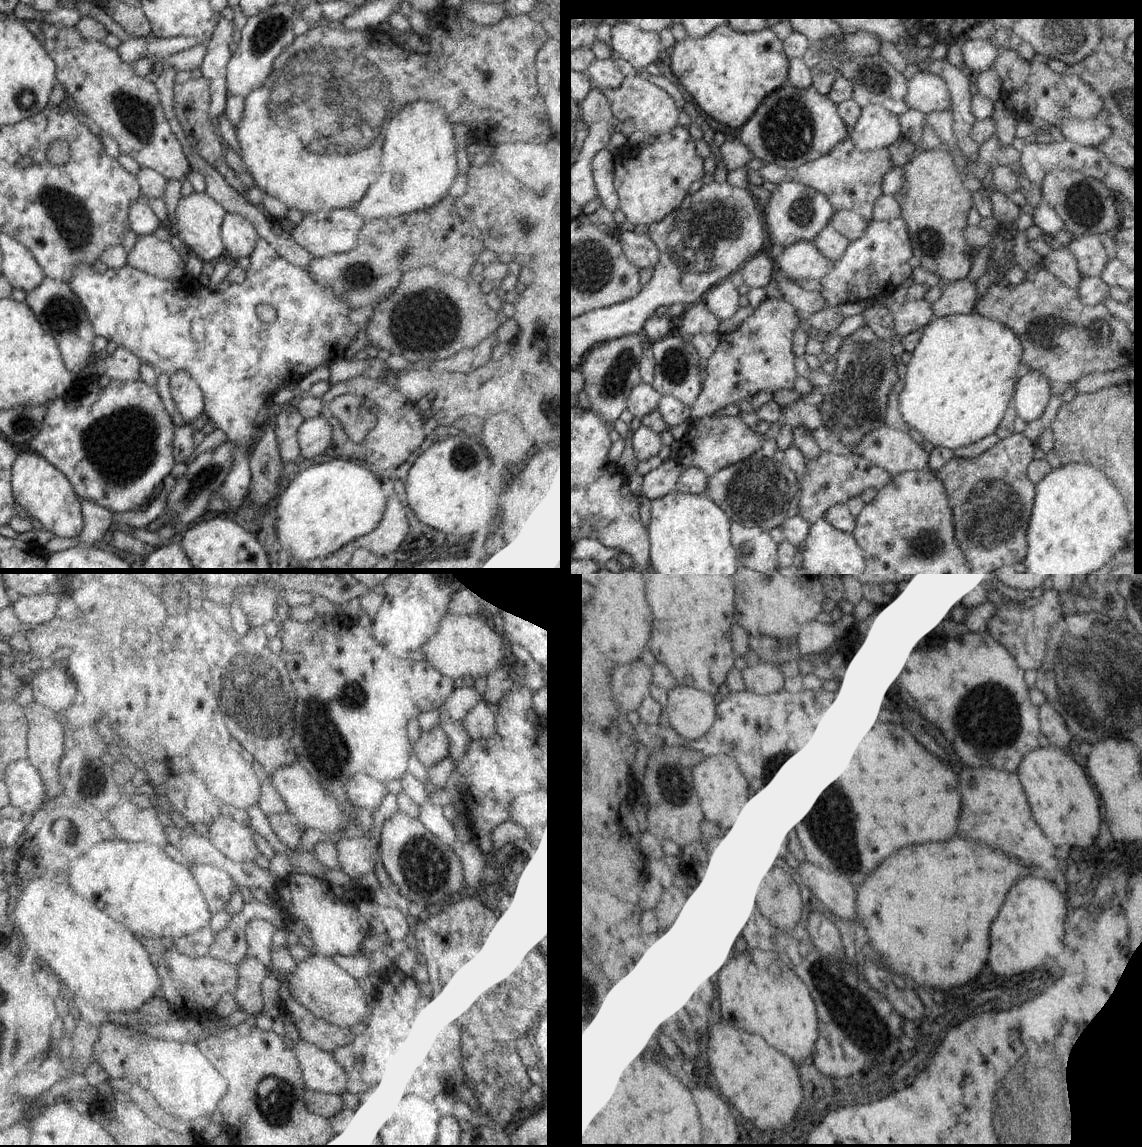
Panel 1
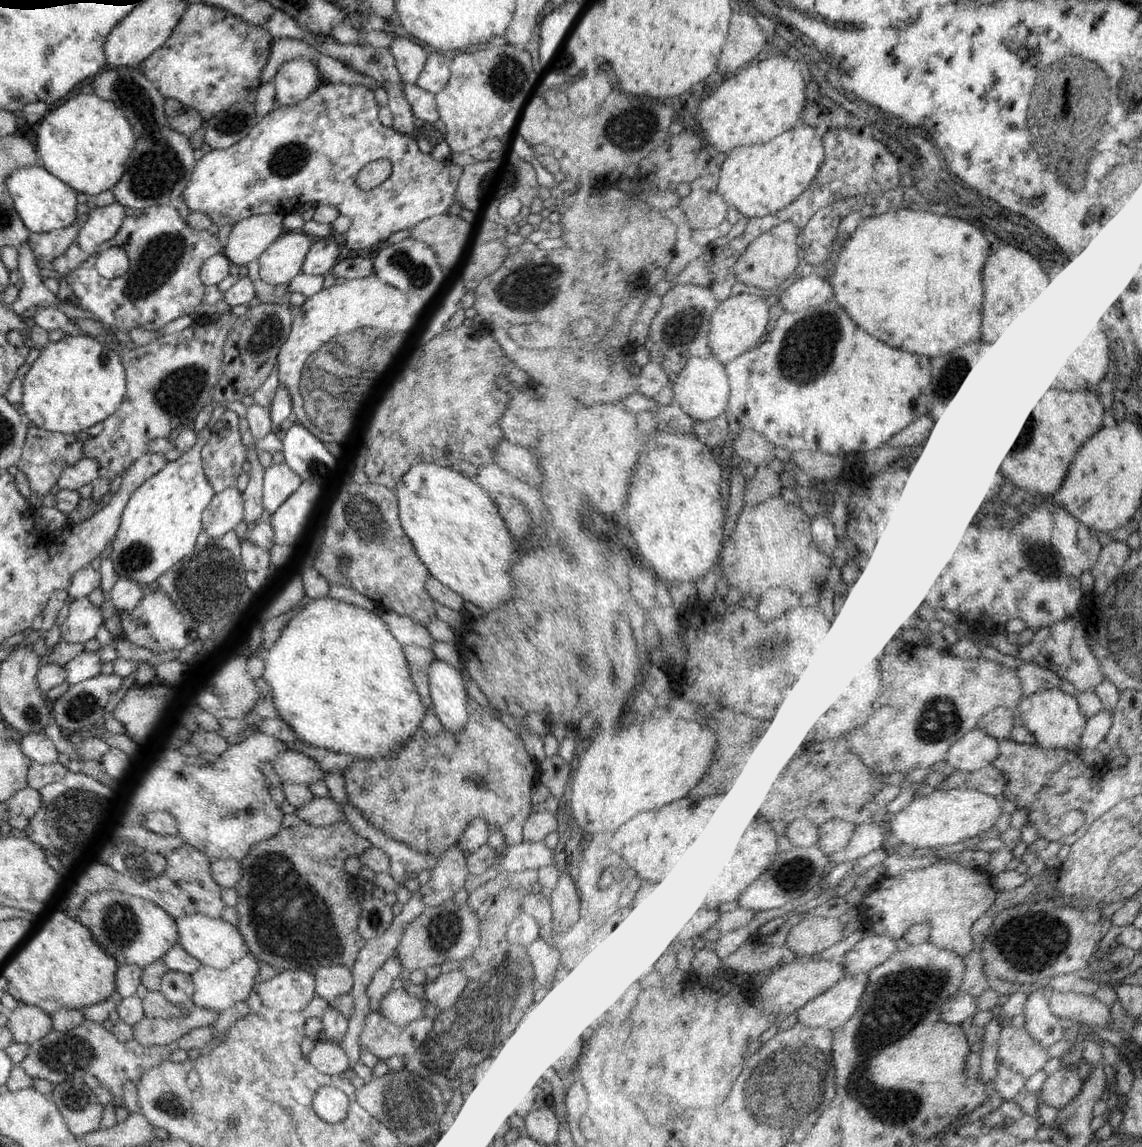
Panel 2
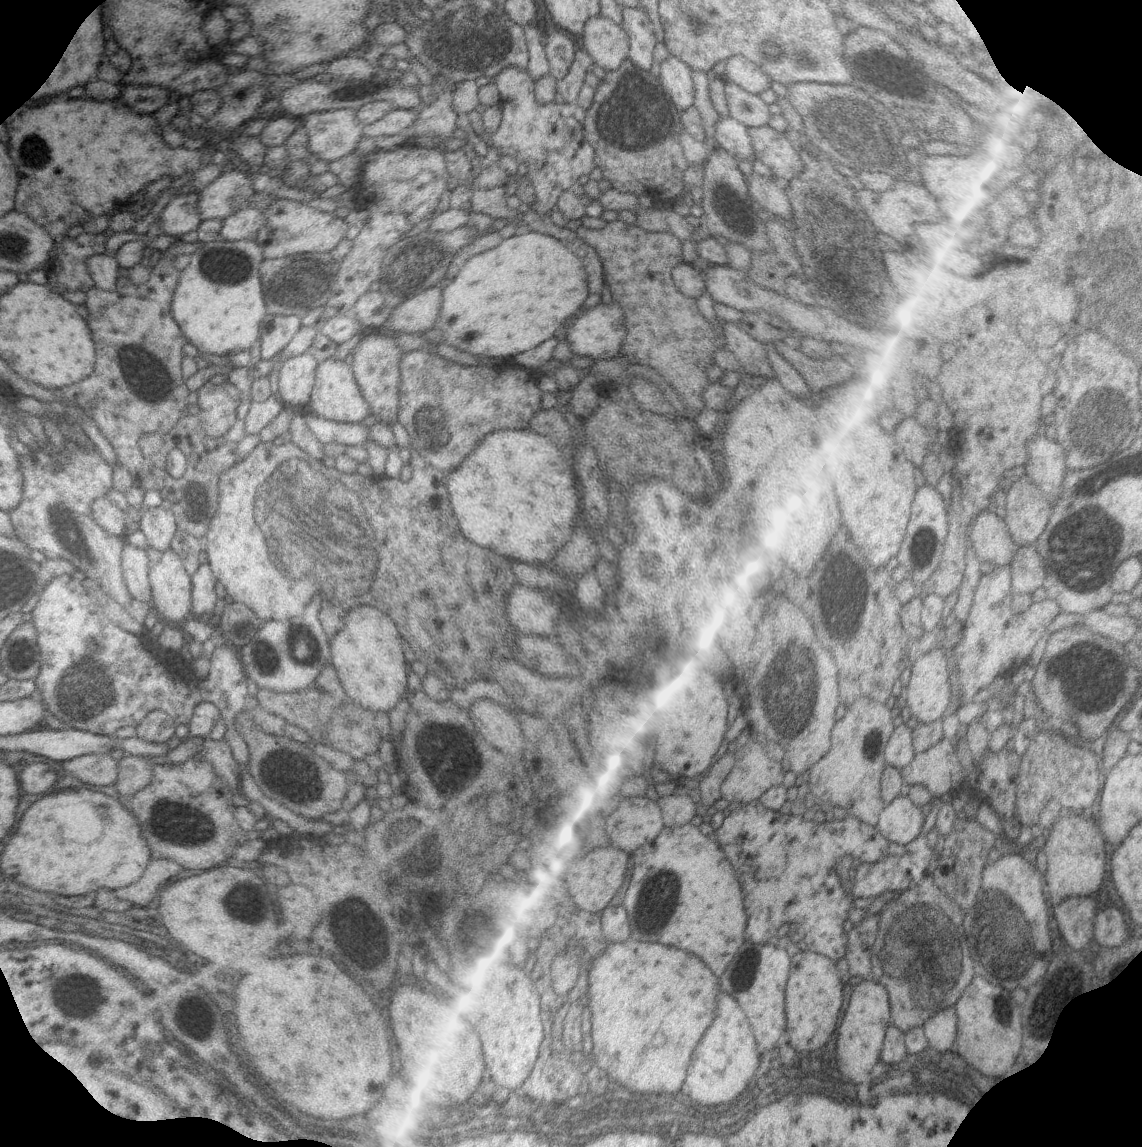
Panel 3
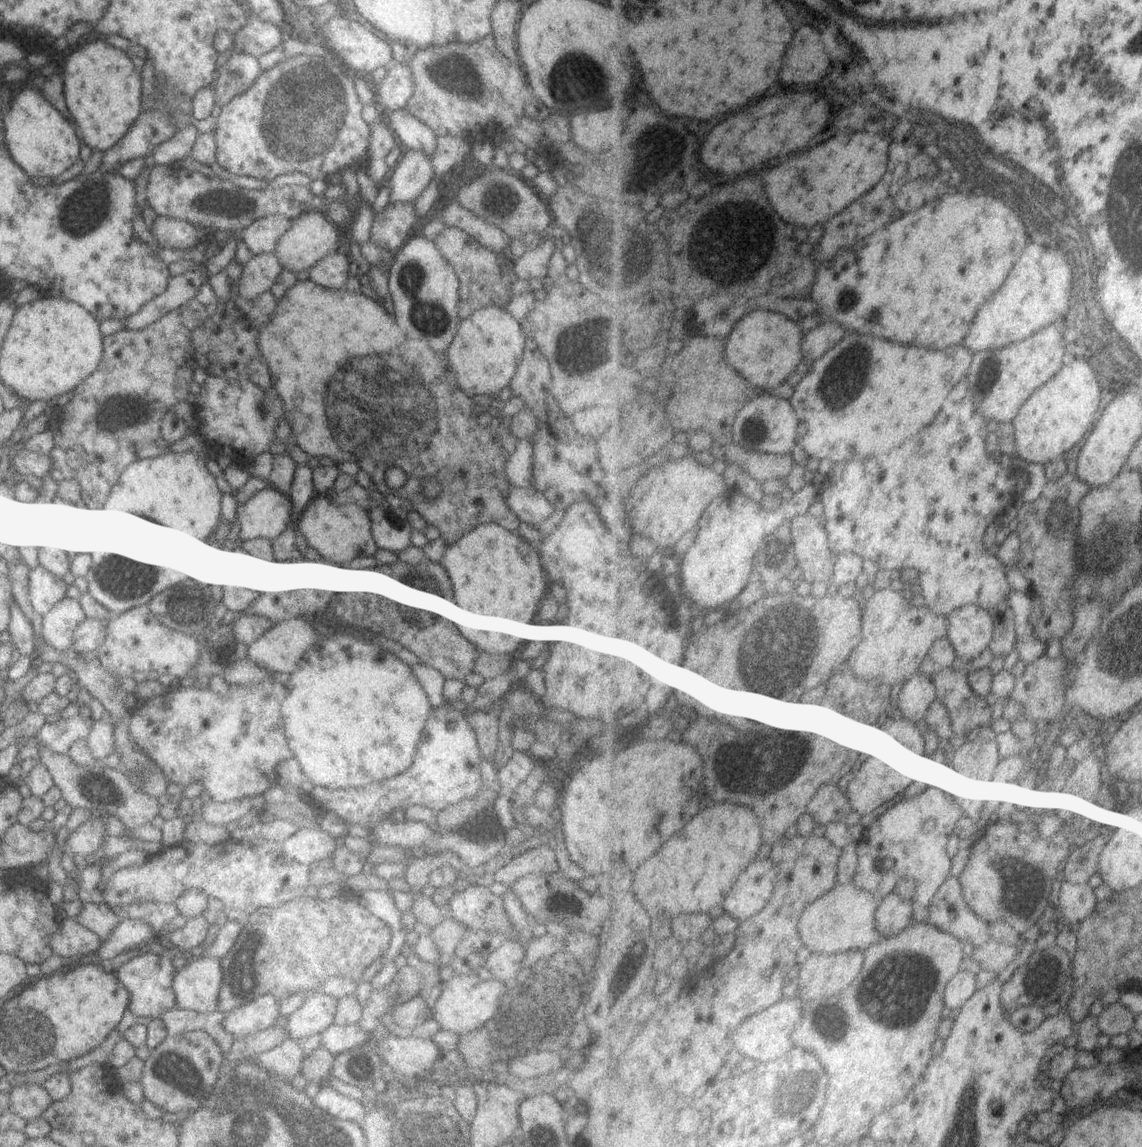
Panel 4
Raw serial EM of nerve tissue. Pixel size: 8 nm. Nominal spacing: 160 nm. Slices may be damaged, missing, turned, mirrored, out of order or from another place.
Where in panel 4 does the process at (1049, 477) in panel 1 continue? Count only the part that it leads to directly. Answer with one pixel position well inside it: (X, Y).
(495, 578)

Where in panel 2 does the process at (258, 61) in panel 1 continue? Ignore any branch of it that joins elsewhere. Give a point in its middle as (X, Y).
(307, 457)

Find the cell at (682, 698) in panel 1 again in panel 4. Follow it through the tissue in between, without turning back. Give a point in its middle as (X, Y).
(766, 424)

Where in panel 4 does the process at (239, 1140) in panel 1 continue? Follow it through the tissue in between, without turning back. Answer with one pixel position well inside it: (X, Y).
(896, 638)

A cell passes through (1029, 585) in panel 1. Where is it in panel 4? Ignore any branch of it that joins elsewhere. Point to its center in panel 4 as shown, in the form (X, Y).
(971, 630)

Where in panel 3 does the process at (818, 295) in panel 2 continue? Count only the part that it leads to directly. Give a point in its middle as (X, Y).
(615, 921)

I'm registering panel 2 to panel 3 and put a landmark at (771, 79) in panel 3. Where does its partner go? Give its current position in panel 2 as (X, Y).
(346, 1083)

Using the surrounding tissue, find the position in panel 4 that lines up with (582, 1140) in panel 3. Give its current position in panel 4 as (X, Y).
(975, 140)

